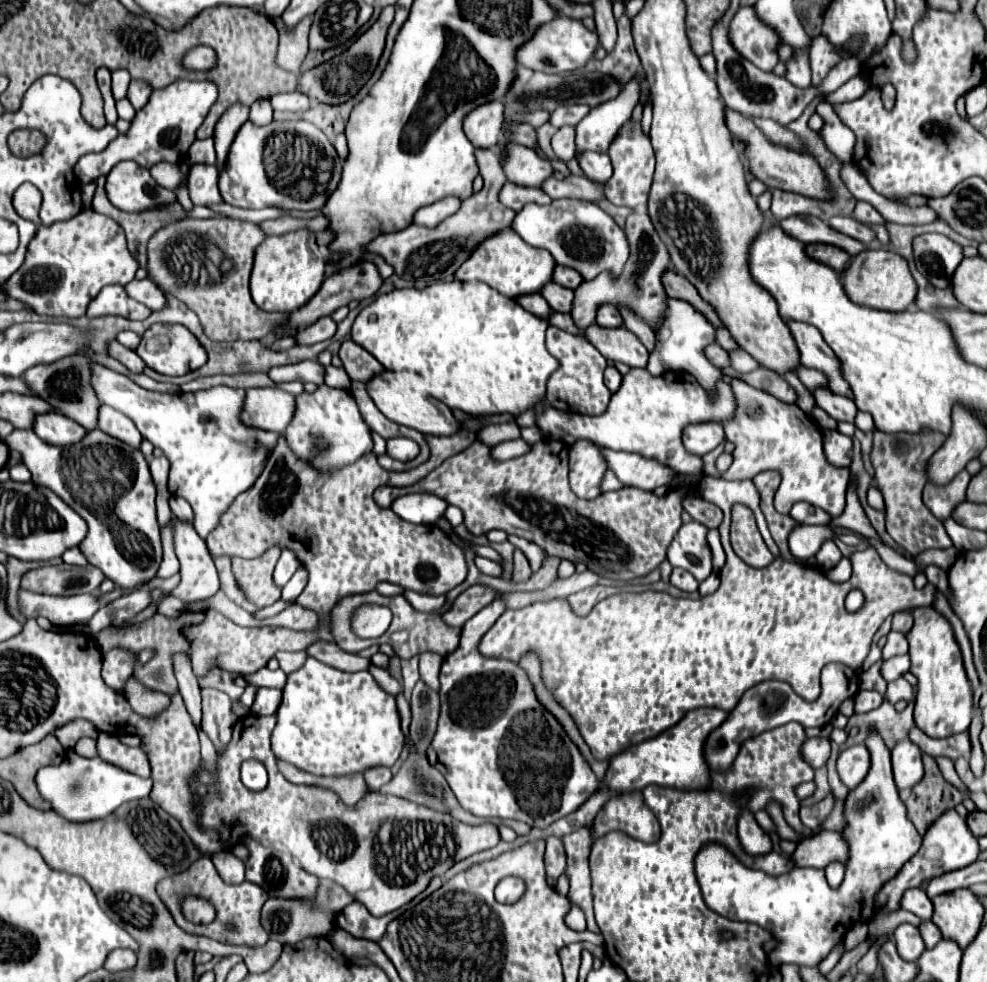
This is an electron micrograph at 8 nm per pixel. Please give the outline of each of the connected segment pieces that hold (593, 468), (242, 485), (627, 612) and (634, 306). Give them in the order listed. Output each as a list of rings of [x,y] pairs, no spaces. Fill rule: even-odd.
[[[577,440],[571,446],[569,484],[579,498],[597,498],[597,446],[593,442]]]
[[[91,366],[91,388],[101,404],[107,404],[133,420],[143,438],[161,448],[171,462],[169,492],[185,498],[197,522],[197,534],[207,536],[217,526],[221,512],[245,492],[263,472],[269,452],[277,444],[279,434],[245,428],[239,422],[245,390],[217,386],[201,392],[161,394],[149,392],[133,384],[105,366]]]
[[[703,476],[699,484],[701,496],[723,510],[723,522],[719,524],[721,542],[727,552],[727,562],[721,570],[721,586],[699,600],[673,598],[667,592],[621,592],[601,600],[589,616],[579,618],[571,612],[571,606],[563,598],[535,602],[521,610],[507,610],[481,638],[479,650],[485,656],[507,658],[519,662],[521,654],[535,650],[543,662],[543,680],[557,692],[557,700],[573,712],[579,732],[589,744],[593,756],[613,758],[625,748],[653,738],[655,734],[677,724],[685,712],[695,708],[719,708],[730,712],[737,705],[741,694],[763,680],[783,680],[795,688],[803,699],[815,701],[821,692],[821,668],[829,662],[847,662],[849,668],[861,670],[863,660],[869,654],[871,642],[883,620],[897,610],[911,610],[915,606],[933,606],[937,588],[925,584],[917,590],[909,574],[889,568],[875,548],[857,550],[851,554],[853,576],[843,584],[833,584],[821,570],[801,564],[787,564],[779,560],[779,548],[773,542],[765,516],[759,508],[759,492],[751,480],[727,482],[721,478]],[[733,504],[745,504],[753,510],[759,532],[775,554],[775,562],[765,568],[753,568],[745,564],[731,548],[729,542],[729,514]],[[859,588],[865,594],[865,606],[861,612],[849,614],[843,606],[849,590]]]
[[[645,208],[633,210],[633,214],[627,218],[625,234],[631,244],[631,256],[627,260],[621,276],[613,278],[611,274],[599,274],[595,280],[581,282],[581,286],[575,288],[575,298],[573,298],[573,306],[571,306],[569,314],[579,330],[585,330],[587,326],[591,326],[595,322],[595,314],[597,314],[597,308],[601,302],[625,304],[631,310],[635,310],[643,320],[647,320],[649,326],[653,326],[665,310],[667,296],[665,296],[665,292],[661,292],[661,272],[665,272],[665,268],[671,268],[671,264],[669,264],[667,248],[665,248],[665,244],[661,244],[661,238],[657,236]]]

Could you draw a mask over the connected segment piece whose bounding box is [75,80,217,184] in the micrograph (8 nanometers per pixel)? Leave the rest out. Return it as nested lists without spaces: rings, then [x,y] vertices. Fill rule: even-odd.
[[[177,80],[167,88],[153,90],[149,102],[141,110],[137,110],[125,136],[119,134],[117,140],[113,140],[103,152],[87,154],[77,162],[75,166],[77,178],[83,184],[93,182],[99,176],[107,176],[109,170],[121,160],[133,160],[143,168],[151,168],[157,162],[171,162],[171,164],[181,162],[195,140],[197,128],[203,124],[215,100],[217,100],[217,86],[211,82]]]

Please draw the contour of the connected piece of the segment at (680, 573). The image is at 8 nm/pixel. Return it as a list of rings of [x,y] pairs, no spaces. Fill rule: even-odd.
[[[673,568],[673,574],[671,574],[671,584],[685,590],[685,592],[695,592],[699,582],[693,578],[693,574],[689,574],[687,570],[683,568]]]

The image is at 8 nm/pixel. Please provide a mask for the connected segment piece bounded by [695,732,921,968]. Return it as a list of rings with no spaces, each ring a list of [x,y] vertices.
[[[873,732],[869,740],[865,742],[867,750],[871,754],[871,768],[865,780],[849,792],[845,798],[845,828],[841,830],[843,840],[849,846],[849,856],[845,862],[845,880],[841,882],[839,888],[831,888],[825,880],[825,872],[817,868],[799,868],[795,866],[787,874],[781,876],[769,876],[761,870],[753,870],[743,866],[727,848],[723,848],[719,842],[707,842],[701,846],[701,850],[695,856],[695,876],[703,894],[705,904],[713,910],[719,912],[725,918],[739,918],[745,922],[759,924],[761,928],[769,930],[773,934],[773,940],[777,946],[769,952],[769,962],[771,966],[781,966],[781,964],[793,964],[793,966],[815,966],[827,954],[843,940],[847,930],[857,924],[865,922],[869,916],[867,908],[873,908],[875,904],[875,894],[883,888],[885,882],[893,880],[903,864],[917,854],[921,848],[921,836],[915,830],[913,822],[905,814],[905,804],[899,798],[897,786],[893,784],[893,772],[891,772],[891,760],[889,760],[889,748],[885,748],[883,740]]]

